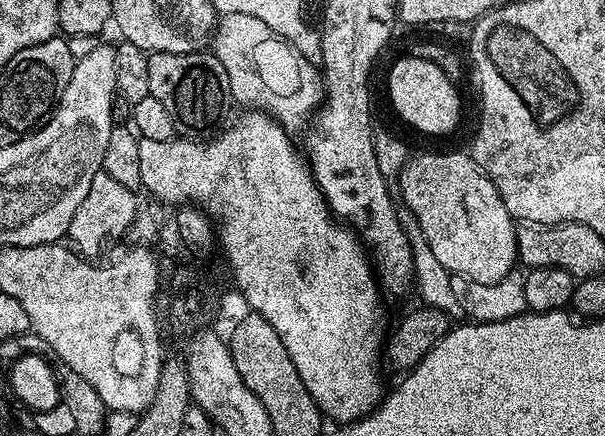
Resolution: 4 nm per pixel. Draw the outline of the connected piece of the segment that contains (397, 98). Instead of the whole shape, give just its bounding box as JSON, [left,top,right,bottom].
[389,56,461,134]

